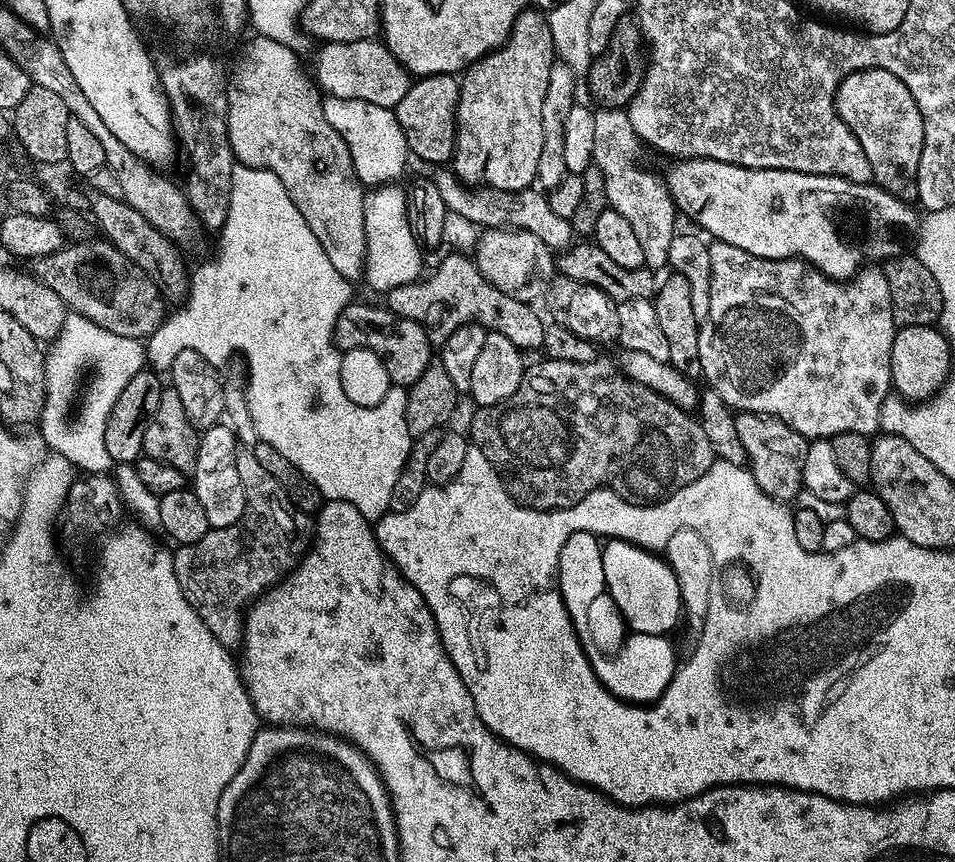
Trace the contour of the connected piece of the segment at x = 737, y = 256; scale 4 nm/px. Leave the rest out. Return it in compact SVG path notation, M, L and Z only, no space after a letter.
M719 242L709 243L708 253L710 254L710 274L712 275L710 278L710 310L707 320L701 323L698 334L698 358L702 362L703 379L708 379L707 387L713 388L729 408L733 410L741 408L742 411L748 412L747 414L759 414L778 419L789 429L793 428L798 435L808 436L809 441L831 438L843 432L857 432L863 436L875 433L880 428L882 402L893 391L890 358L898 327L892 317L890 286L886 282L883 271L876 266L865 266L851 280L841 282L823 276L808 261L799 258L763 260L754 254L746 254L746 250L738 250L734 246Z

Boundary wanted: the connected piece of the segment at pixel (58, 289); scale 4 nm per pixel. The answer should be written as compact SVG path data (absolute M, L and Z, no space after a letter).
M104 238L97 239L89 244L69 243L53 256L35 261L35 275L50 286L50 290L62 298L65 308L75 315L90 318L90 322L122 338L147 341L166 319L160 288L148 277L151 275L147 271L126 258L114 245Z

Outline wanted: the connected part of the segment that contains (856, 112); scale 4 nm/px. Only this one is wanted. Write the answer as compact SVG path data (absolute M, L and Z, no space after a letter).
M864 68L861 72L850 74L838 86L836 91L836 112L846 122L846 126L858 138L862 146L862 154L866 154L866 162L871 179L877 188L884 188L894 198L905 202L916 200L918 194L918 162L922 162L922 142L924 141L924 123L918 110L918 102L914 102L914 94L906 90L906 86L894 74L881 68Z

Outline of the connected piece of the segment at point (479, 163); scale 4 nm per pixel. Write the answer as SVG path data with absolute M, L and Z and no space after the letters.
M529 6L523 12L519 12L514 18L514 26L504 43L492 52L487 52L482 59L475 60L463 73L460 80L460 97L456 107L456 151L450 161L456 177L469 186L483 186L486 188L497 188L507 192L517 192L523 188L531 188L536 184L538 174L538 157L542 155L542 102L546 98L546 86L550 86L550 70L557 63L553 35L550 34L550 26L545 13L535 6Z

